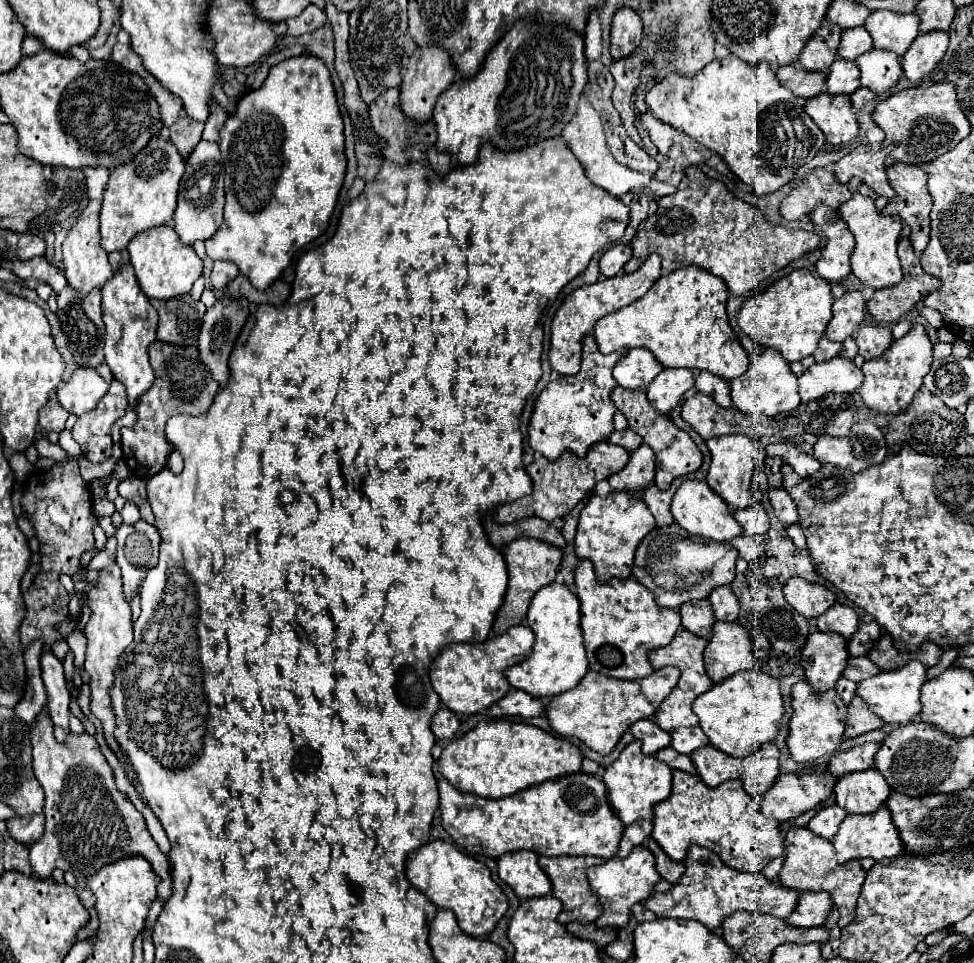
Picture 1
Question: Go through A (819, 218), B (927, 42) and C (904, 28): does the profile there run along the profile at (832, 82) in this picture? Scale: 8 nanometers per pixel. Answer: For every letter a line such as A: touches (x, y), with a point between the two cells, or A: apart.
A: apart
B: apart
C: apart

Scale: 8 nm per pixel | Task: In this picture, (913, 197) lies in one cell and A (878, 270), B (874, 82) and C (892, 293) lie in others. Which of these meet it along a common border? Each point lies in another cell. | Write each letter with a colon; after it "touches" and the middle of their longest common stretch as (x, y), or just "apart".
A: touches (892, 215)
B: apart
C: touches (913, 247)

